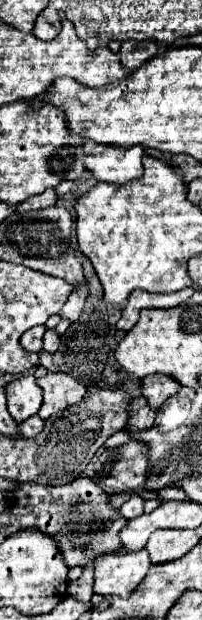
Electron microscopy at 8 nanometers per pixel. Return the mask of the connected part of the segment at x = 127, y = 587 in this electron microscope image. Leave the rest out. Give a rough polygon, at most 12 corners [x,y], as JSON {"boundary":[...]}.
{"boundary":[[147,551],[95,559],[95,593],[131,595],[149,571]]}

